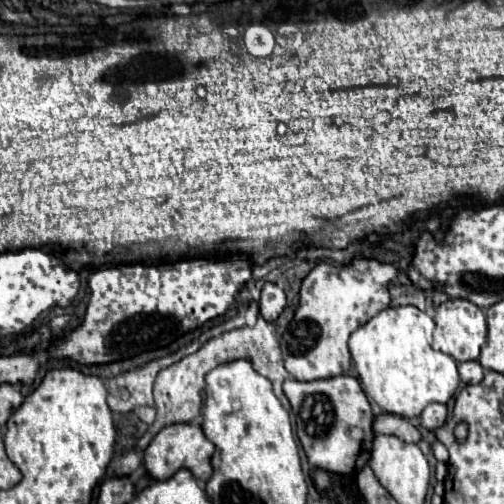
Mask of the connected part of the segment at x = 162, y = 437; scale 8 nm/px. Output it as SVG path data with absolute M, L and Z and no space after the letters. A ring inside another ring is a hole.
M167 425L163 427L151 445L145 449L145 467L153 479L167 479L181 467L189 469L201 483L205 483L211 473L211 457L215 453L215 445L203 435L201 425Z

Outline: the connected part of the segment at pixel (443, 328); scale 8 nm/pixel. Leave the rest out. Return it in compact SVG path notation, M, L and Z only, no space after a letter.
M447 299L435 309L435 345L439 351L451 355L457 363L479 359L479 351L487 341L487 319L483 309L465 299Z

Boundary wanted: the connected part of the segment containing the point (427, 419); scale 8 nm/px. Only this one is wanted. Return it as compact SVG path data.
M431 403L423 409L421 417L419 417L419 423L433 431L433 429L439 429L445 425L445 419L447 419L447 405L441 405L441 403Z

